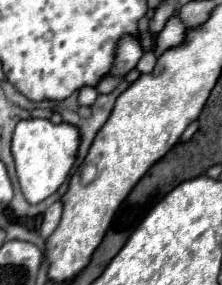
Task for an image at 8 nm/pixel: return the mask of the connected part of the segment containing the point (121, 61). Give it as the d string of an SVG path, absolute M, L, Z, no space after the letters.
M124 37L120 41L118 47L118 55L116 55L116 63L112 67L112 75L126 75L128 71L132 71L138 63L138 59L142 57L142 47L140 47L140 39L136 37Z

